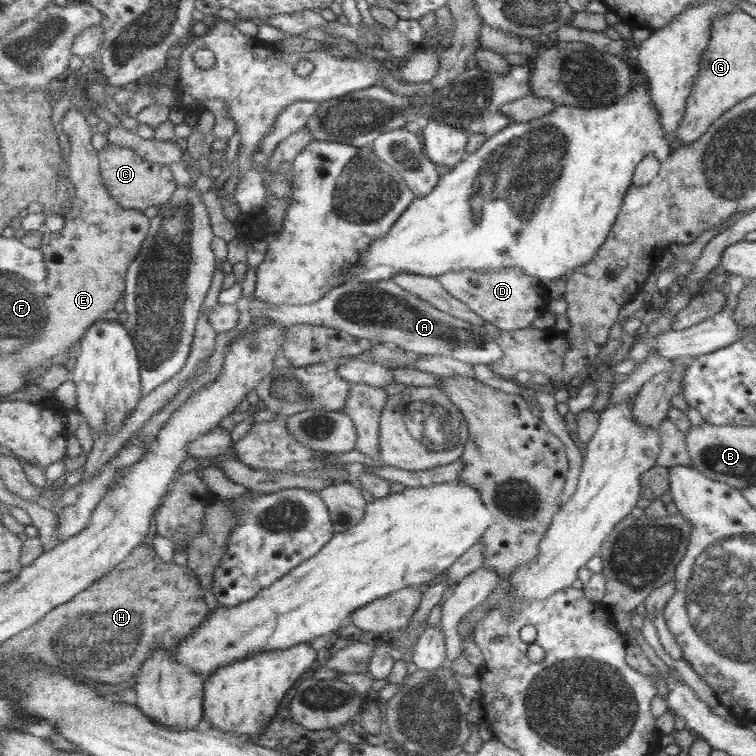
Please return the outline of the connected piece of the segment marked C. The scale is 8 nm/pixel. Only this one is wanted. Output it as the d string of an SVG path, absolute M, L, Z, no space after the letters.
M108 144L98 156L101 162L101 175L107 191L121 203L125 209L144 211L151 206L163 205L171 202L173 194L177 192L178 185L175 182L173 172L165 164L155 164L151 160L143 160L141 154L137 154L131 148L123 148L117 144Z

